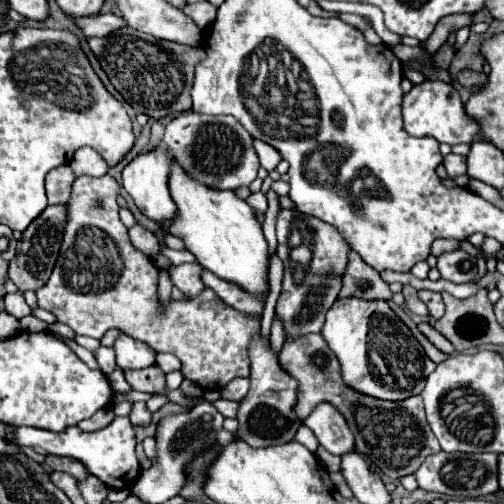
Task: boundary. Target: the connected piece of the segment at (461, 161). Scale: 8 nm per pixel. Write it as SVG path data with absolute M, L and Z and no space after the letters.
M446 155L444 157L444 167L448 171L450 177L456 177L456 175L466 175L466 157L460 157L460 155Z

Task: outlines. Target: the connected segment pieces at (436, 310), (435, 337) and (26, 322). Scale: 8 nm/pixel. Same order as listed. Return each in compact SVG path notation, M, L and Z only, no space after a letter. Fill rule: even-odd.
M418 291L418 297L426 303L430 315L438 321L444 313L444 303L442 303L442 297L440 293L434 293L434 291Z
M420 323L418 325L418 329L424 333L424 337L434 345L434 347L438 347L442 353L448 353L448 355L452 355L456 349L454 349L454 345L444 335L440 335L432 325L426 325L426 323Z
M34 315L24 317L24 319L20 321L20 325L22 325L22 331L30 331L30 333L36 333L36 331L46 331L46 329L48 329L48 323L44 323L44 321L36 319Z

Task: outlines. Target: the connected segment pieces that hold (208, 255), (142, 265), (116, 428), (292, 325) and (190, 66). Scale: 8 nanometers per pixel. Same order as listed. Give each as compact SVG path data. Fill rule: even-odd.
M174 159L170 161L168 189L178 207L176 221L170 225L168 233L180 237L204 269L226 281L234 281L250 293L268 295L268 243L256 221L254 209L238 199L234 191L210 189L208 185L194 181Z
M78 177L72 185L72 197L68 201L68 217L64 239L60 247L60 255L56 267L52 271L50 281L36 291L38 307L56 315L56 319L68 325L76 335L88 335L94 339L102 339L108 329L118 329L138 341L150 345L158 353L172 353L182 361L182 375L192 383L206 389L224 389L236 377L248 377L250 359L248 359L248 343L256 329L260 327L256 321L238 313L236 309L222 303L212 289L204 289L200 295L182 301L170 301L162 305L158 299L158 269L150 263L150 259L138 251L130 239L128 231L118 217L118 197L120 185L110 177Z
M116 417L108 427L92 433L84 433L78 427L64 429L62 433L34 429L34 427L18 427L16 435L20 445L32 447L40 455L62 455L80 461L90 475L96 475L110 489L130 489L140 475L140 465L134 451L136 437L128 417Z
M280 209L276 217L276 235L278 235L278 257L284 263L284 287L276 305L276 313L282 317L286 335L306 335L320 333L324 325L324 315L338 299L342 287L342 275L348 263L348 243L336 229L322 223L316 217L308 217L294 209ZM298 245L306 245L314 253L314 263L300 265L290 259L290 251Z
M130 27L116 29L106 37L88 39L88 45L114 89L134 107L136 113L162 119L170 113L192 109L190 89L194 81L194 65L206 57L204 49L152 39L150 35L138 33Z

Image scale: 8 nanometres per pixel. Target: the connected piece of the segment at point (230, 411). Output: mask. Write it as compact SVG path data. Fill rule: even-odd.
M218 399L218 401L214 401L214 407L216 407L224 417L236 417L236 411L238 411L238 403L228 401L228 399Z

